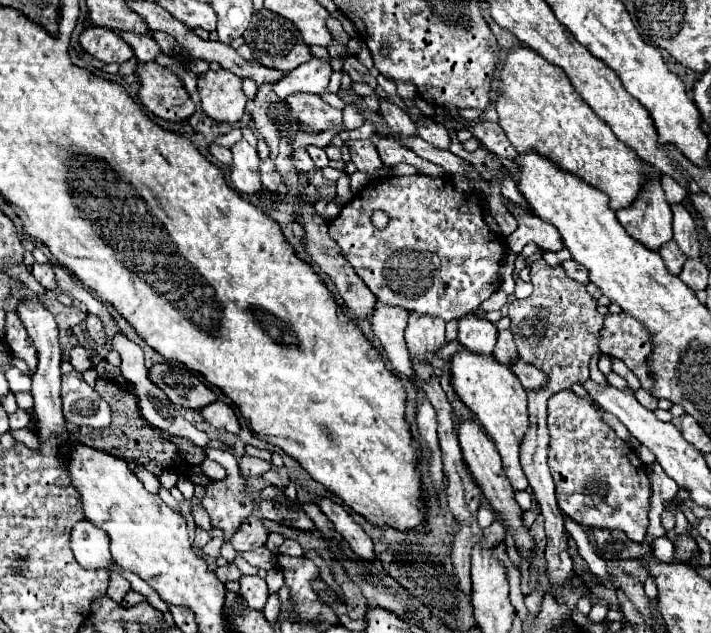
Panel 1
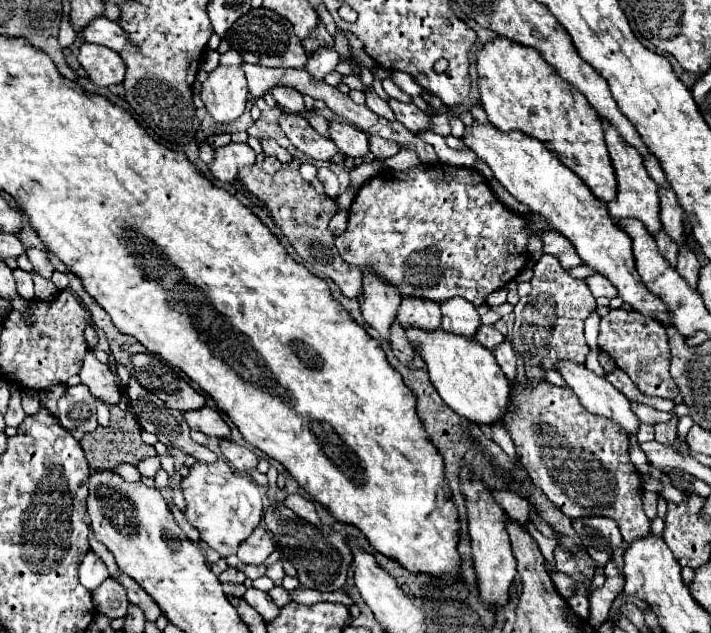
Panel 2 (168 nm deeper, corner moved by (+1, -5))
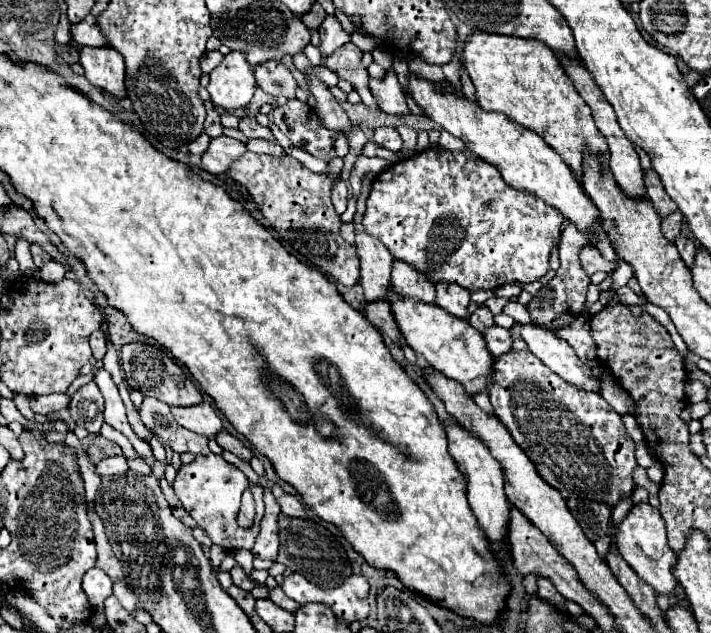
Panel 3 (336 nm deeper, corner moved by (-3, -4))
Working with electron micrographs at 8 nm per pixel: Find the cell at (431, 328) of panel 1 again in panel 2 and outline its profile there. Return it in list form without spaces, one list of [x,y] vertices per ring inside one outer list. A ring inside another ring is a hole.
[[[403,297],[397,309],[401,325],[419,325],[421,329],[437,329],[441,325],[439,303],[421,297]]]

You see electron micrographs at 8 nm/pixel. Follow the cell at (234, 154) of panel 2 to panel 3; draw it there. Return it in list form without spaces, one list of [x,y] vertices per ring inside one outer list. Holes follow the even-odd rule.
[[[227,136],[213,138],[207,152],[201,158],[201,168],[209,174],[223,174],[229,170],[229,166],[245,152],[245,144]]]

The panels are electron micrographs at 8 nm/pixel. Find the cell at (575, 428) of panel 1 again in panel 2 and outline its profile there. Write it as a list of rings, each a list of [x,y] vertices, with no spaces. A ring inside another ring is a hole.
[[[519,379],[509,383],[511,405],[501,421],[515,443],[521,467],[549,501],[571,519],[591,515],[615,519],[625,543],[649,535],[651,521],[641,505],[641,475],[629,461],[627,431],[611,419],[585,411],[567,385],[557,387],[547,381],[531,385],[529,381],[519,383]]]

